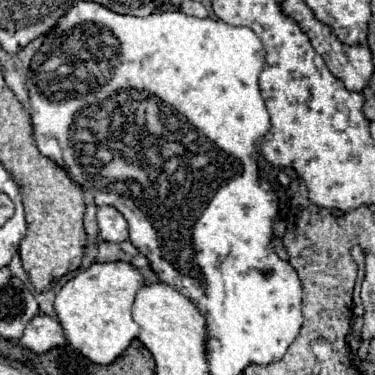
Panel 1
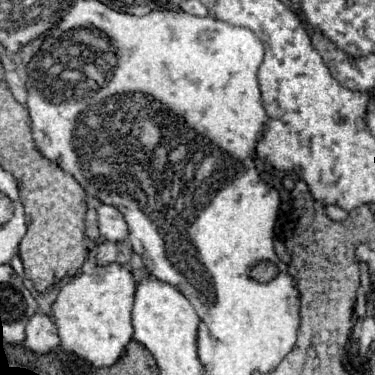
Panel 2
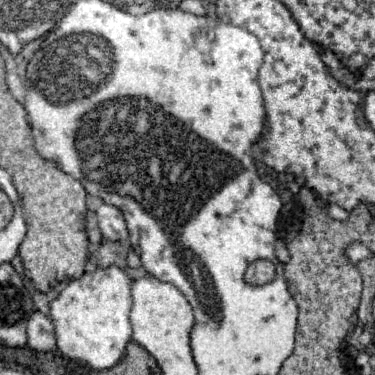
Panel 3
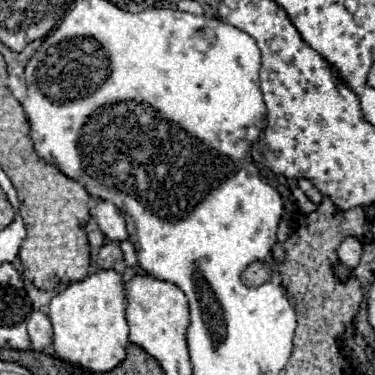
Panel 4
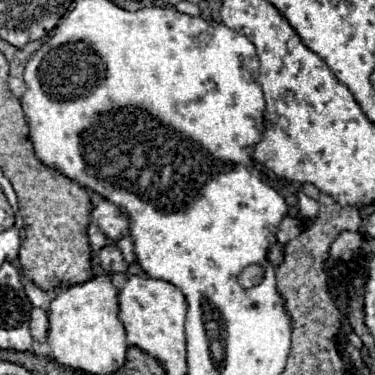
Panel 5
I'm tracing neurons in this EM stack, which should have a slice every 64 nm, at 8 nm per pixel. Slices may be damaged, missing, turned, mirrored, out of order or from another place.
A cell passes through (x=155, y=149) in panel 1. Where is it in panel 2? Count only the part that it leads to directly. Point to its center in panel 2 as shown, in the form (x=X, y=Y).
(x=179, y=97)

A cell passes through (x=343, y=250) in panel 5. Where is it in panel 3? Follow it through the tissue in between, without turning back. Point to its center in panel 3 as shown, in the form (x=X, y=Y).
(x=355, y=253)

